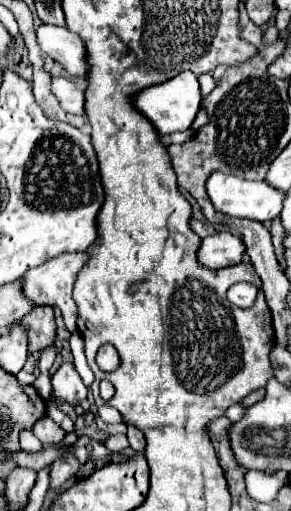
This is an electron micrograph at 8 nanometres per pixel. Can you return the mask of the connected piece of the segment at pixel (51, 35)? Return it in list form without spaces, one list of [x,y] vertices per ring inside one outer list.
[[[42,24],[36,30],[36,38],[40,48],[48,56],[52,56],[52,60],[58,62],[68,76],[72,76],[78,82],[86,82],[90,64],[86,46],[78,38],[78,34],[72,34],[68,28]]]

